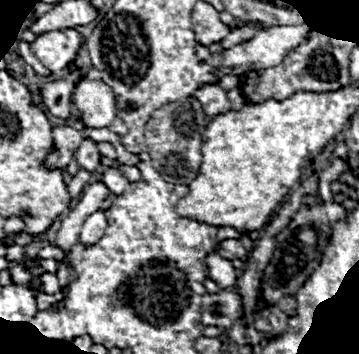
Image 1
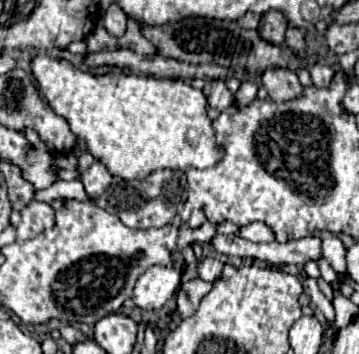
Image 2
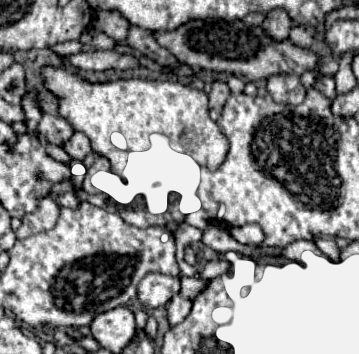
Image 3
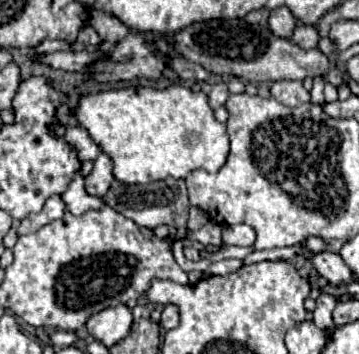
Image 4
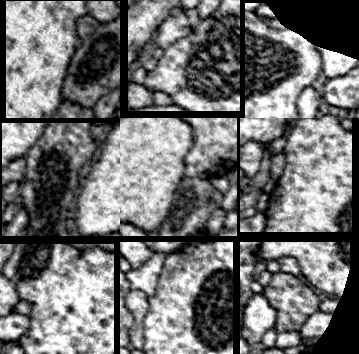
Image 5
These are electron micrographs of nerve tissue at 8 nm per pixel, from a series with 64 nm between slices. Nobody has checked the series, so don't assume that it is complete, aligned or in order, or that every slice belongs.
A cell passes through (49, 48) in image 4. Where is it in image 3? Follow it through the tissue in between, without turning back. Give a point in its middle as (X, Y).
(71, 48)

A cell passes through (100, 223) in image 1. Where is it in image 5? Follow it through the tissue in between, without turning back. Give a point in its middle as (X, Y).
(249, 157)

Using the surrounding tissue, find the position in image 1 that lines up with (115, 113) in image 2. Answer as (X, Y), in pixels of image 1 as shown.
(266, 149)

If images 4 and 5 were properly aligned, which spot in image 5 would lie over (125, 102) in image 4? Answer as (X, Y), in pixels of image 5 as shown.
(88, 191)

